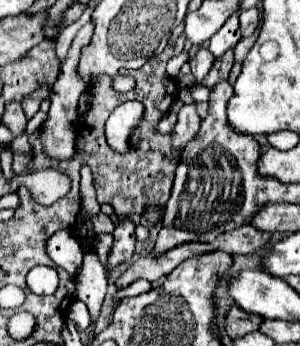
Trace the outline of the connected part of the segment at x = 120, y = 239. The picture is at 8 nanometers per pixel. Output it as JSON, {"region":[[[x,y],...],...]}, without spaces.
{"region":[[[119,219],[115,231],[113,231],[113,253],[109,255],[109,267],[113,269],[121,261],[127,261],[133,257],[135,251],[135,223],[133,219]]]}

